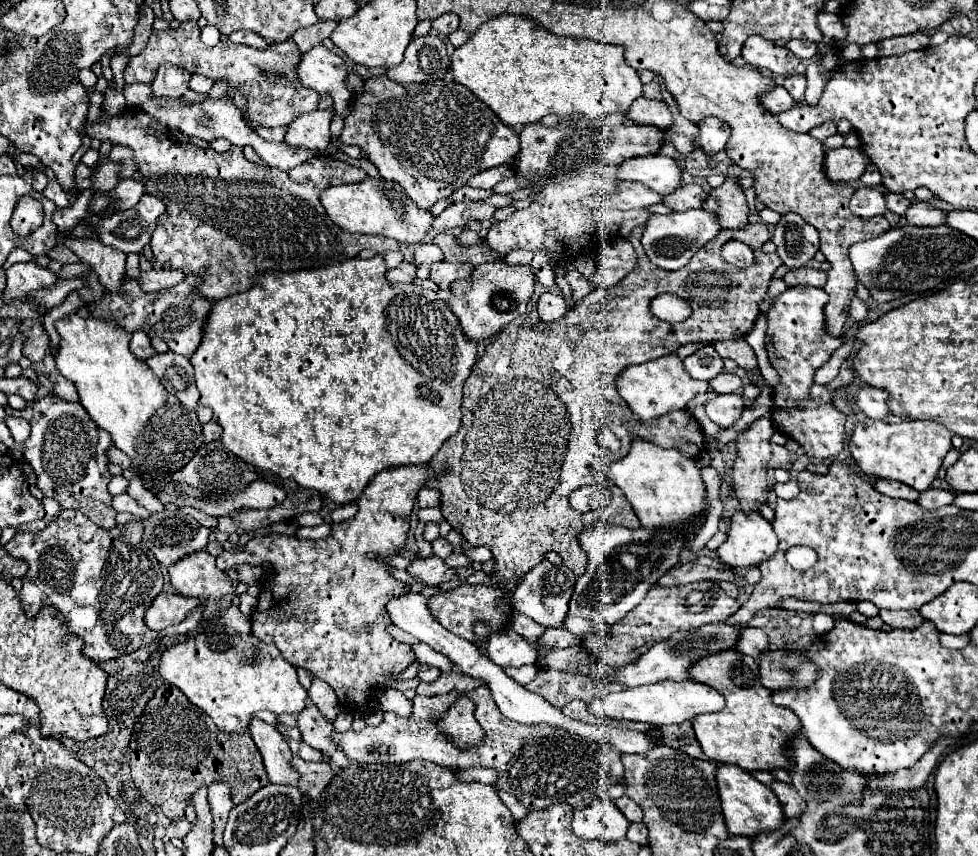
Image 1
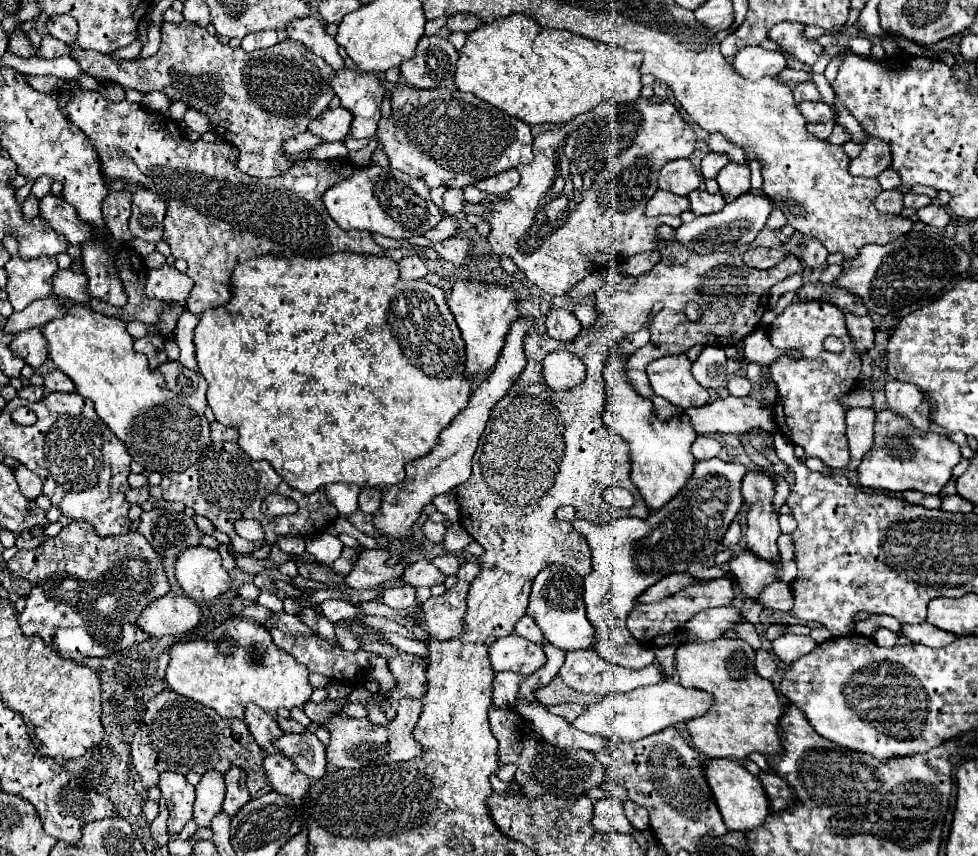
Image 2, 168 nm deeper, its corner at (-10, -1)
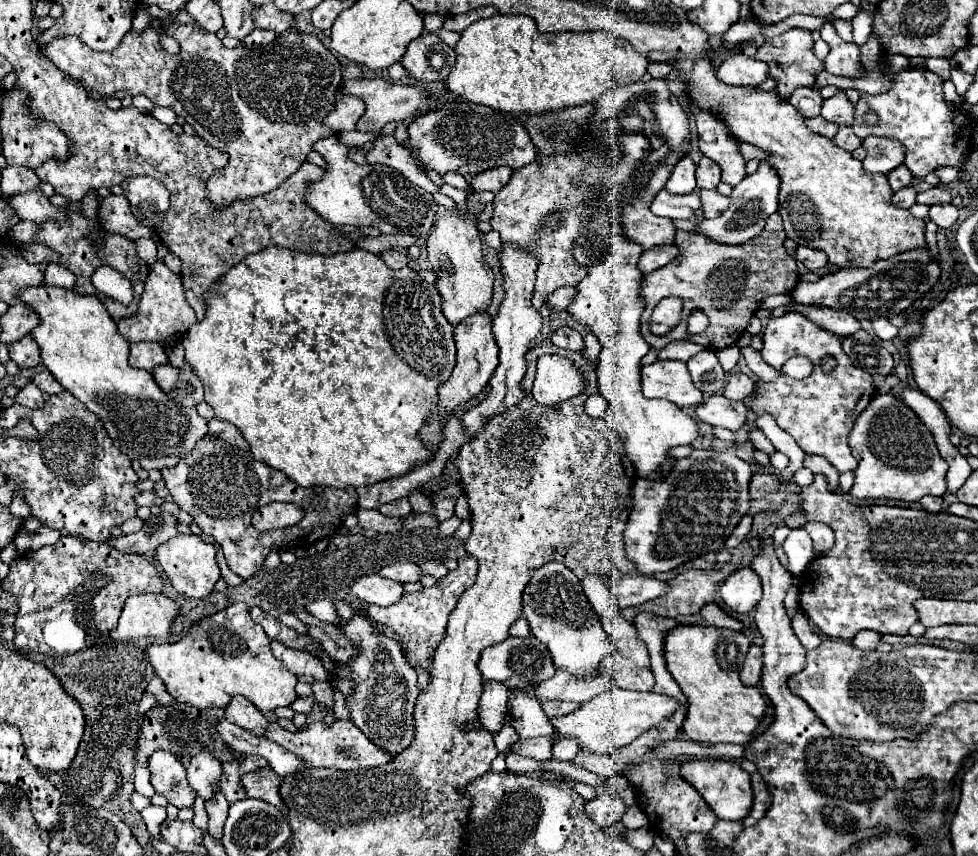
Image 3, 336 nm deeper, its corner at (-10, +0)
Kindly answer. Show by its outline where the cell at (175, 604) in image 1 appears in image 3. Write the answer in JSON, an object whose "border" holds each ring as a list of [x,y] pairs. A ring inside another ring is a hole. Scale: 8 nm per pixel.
{"border":[[[164,593],[132,595],[126,599],[118,627],[110,633],[110,639],[118,641],[138,637],[170,637],[172,623],[178,613],[180,605]]]}

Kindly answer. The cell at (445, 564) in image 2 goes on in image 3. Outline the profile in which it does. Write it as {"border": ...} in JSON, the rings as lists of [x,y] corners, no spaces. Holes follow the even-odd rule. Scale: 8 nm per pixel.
{"border":[[[424,561],[420,563],[424,575],[432,575],[436,579],[442,579],[444,575],[448,575],[448,567],[442,561]]]}

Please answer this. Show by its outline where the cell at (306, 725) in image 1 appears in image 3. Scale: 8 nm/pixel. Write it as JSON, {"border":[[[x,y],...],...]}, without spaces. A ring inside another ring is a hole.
{"border":[[[298,697],[298,699],[292,703],[292,709],[294,709],[296,713],[304,713],[304,715],[308,715],[308,713],[312,711],[312,707],[314,707],[314,697]]]}

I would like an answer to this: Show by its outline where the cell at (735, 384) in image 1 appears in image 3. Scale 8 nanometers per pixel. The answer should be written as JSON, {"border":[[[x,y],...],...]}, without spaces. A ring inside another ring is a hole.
{"border":[[[732,373],[726,381],[726,387],[724,387],[724,395],[732,401],[744,401],[746,397],[750,397],[754,393],[754,381],[744,375],[744,373]]]}

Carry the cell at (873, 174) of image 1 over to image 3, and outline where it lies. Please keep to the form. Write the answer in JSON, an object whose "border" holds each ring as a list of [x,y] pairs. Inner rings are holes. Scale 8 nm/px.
{"border":[[[900,165],[900,167],[896,167],[894,171],[888,173],[888,181],[890,181],[892,191],[900,191],[902,187],[908,187],[908,185],[910,185],[910,181],[912,181],[912,173],[908,171],[906,165]]]}

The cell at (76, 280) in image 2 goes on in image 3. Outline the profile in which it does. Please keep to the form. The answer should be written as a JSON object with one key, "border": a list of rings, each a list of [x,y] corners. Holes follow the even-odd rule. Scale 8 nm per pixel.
{"border":[[[50,263],[44,271],[44,283],[52,287],[60,287],[60,289],[72,289],[76,283],[76,277],[66,267],[58,263]]]}

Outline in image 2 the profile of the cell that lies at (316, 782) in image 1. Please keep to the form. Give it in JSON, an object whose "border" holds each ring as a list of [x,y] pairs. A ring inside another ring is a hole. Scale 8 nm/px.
{"border":[[[270,754],[264,758],[264,774],[274,792],[288,796],[294,804],[302,804],[304,792],[308,792],[310,780],[300,776],[296,768],[292,768],[290,760],[284,760],[280,754]]]}

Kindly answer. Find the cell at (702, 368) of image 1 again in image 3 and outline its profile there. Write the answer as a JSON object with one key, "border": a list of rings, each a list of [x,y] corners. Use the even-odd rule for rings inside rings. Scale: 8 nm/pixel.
{"border":[[[704,349],[698,355],[690,357],[686,365],[688,365],[688,371],[692,375],[694,385],[702,393],[714,395],[714,393],[722,391],[722,387],[726,383],[726,373],[724,373],[724,369],[722,369],[722,365],[718,361],[716,351]]]}

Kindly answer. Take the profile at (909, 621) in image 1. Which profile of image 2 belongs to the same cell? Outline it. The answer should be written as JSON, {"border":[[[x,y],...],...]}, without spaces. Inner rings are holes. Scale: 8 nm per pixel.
{"border":[[[924,622],[924,624],[904,624],[902,634],[912,642],[926,644],[930,648],[940,648],[940,646],[952,644],[956,640],[956,634],[940,630],[936,626],[930,626],[928,622]]]}

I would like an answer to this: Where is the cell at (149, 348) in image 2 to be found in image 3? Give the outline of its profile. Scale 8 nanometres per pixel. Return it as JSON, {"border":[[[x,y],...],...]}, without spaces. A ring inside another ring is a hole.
{"border":[[[130,343],[130,365],[152,371],[156,365],[166,365],[168,357],[158,343]]]}

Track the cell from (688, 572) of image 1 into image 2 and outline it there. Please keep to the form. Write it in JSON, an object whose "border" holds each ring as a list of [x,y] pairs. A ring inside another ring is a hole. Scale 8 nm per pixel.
{"border":[[[672,574],[672,576],[664,576],[662,580],[658,580],[656,584],[652,584],[648,590],[644,590],[640,596],[638,596],[638,602],[642,604],[648,604],[648,602],[660,602],[672,594],[676,594],[678,590],[686,588],[688,584],[694,584],[698,582],[696,578],[692,578],[690,574]]]}

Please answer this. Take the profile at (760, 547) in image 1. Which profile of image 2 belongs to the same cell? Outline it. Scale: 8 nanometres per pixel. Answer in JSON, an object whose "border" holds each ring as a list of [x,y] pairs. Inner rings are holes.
{"border":[[[782,534],[778,544],[780,544],[780,564],[778,566],[768,564],[768,560],[756,560],[756,556],[752,556],[746,550],[728,562],[730,574],[746,598],[756,600],[762,588],[774,580],[782,580],[790,584],[796,578],[794,542],[790,534]]]}

